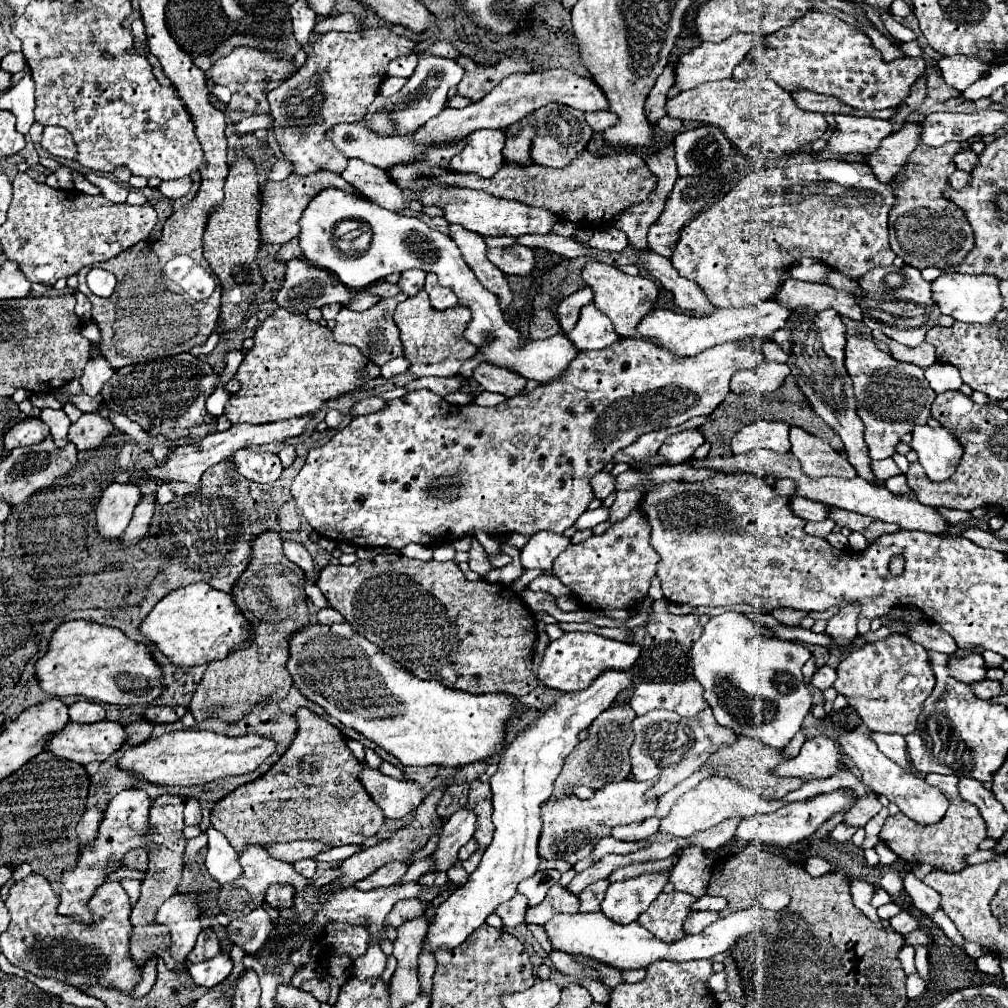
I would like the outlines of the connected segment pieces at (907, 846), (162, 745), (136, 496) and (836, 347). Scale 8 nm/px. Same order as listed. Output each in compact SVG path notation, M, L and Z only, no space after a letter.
M930 773L926 776L925 781L934 787L939 787L943 792L943 795L947 797L949 801L949 809L947 809L947 815L939 821L939 823L933 823L933 825L919 825L919 823L913 823L909 817L905 817L903 813L897 813L897 815L889 815L887 817L887 847L891 851L895 851L903 861L907 863L917 863L917 865L923 865L923 863L929 863L933 865L935 869L943 869L943 871L949 871L949 873L957 873L961 869L967 867L965 863L965 857L979 851L979 843L987 839L987 823L983 821L979 809L975 809L975 805L967 803L961 799L959 791L957 791L957 783L959 777L955 775L942 775Z
M173 731L161 737L149 739L137 747L125 751L117 761L121 769L133 771L137 777L157 785L203 785L213 779L229 775L245 775L255 771L271 753L275 743L259 735L225 737L213 731Z
M111 483L97 505L97 529L105 539L117 539L127 529L135 505L141 501L137 483Z
M795 309L787 319L787 325L773 335L773 341L789 355L791 375L797 379L803 395L811 403L811 409L841 437L849 463L857 469L857 475L875 483L871 471L871 457L867 455L867 443L863 439L863 421L855 411L853 383L845 369L845 323L833 309L823 313L811 313L811 309Z

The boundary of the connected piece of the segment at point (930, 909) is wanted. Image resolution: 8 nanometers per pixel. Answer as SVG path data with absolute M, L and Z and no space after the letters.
M909 873L905 877L905 891L909 893L913 905L923 911L925 915L933 917L933 913L937 913L941 909L939 905L939 893L935 893L935 889L927 887L921 879L917 879L913 873Z

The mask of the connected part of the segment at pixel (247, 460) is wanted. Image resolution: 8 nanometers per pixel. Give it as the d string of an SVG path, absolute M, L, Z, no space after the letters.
M239 449L233 455L233 461L237 465L237 471L251 481L257 483L273 483L279 479L283 467L281 459L275 453L261 453L261 451L247 451Z

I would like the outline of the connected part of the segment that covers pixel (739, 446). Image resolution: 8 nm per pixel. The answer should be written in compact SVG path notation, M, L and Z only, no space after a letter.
M755 421L743 427L731 439L731 449L735 455L747 453L753 449L769 449L775 453L789 453L789 427L785 423L773 421Z

